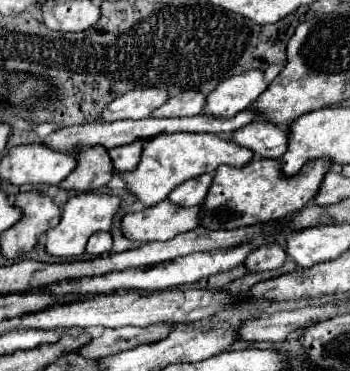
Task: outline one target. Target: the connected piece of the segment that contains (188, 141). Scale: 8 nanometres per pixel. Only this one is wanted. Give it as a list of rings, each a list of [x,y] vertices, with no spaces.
[[[176,132],[176,134],[160,134],[156,138],[146,140],[140,164],[130,170],[130,172],[118,172],[114,174],[122,176],[126,182],[128,190],[142,202],[144,206],[152,206],[154,202],[162,202],[162,198],[168,198],[170,190],[174,190],[180,182],[186,182],[194,176],[200,176],[204,172],[214,172],[220,164],[230,164],[230,166],[246,166],[254,154],[242,146],[234,146],[234,142],[210,134],[210,132]]]

